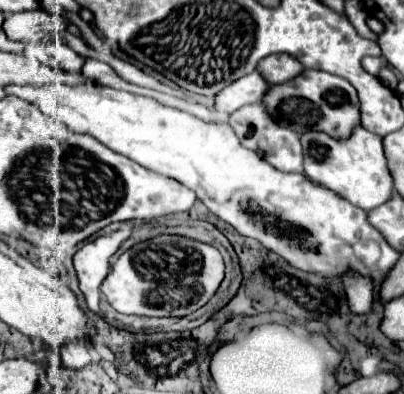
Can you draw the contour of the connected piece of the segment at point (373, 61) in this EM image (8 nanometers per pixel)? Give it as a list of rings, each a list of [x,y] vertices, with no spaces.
[[[367,56],[367,58],[363,58],[363,68],[369,72],[369,74],[379,74],[381,72],[381,68],[385,68],[387,66],[387,60],[385,60],[385,56]]]

